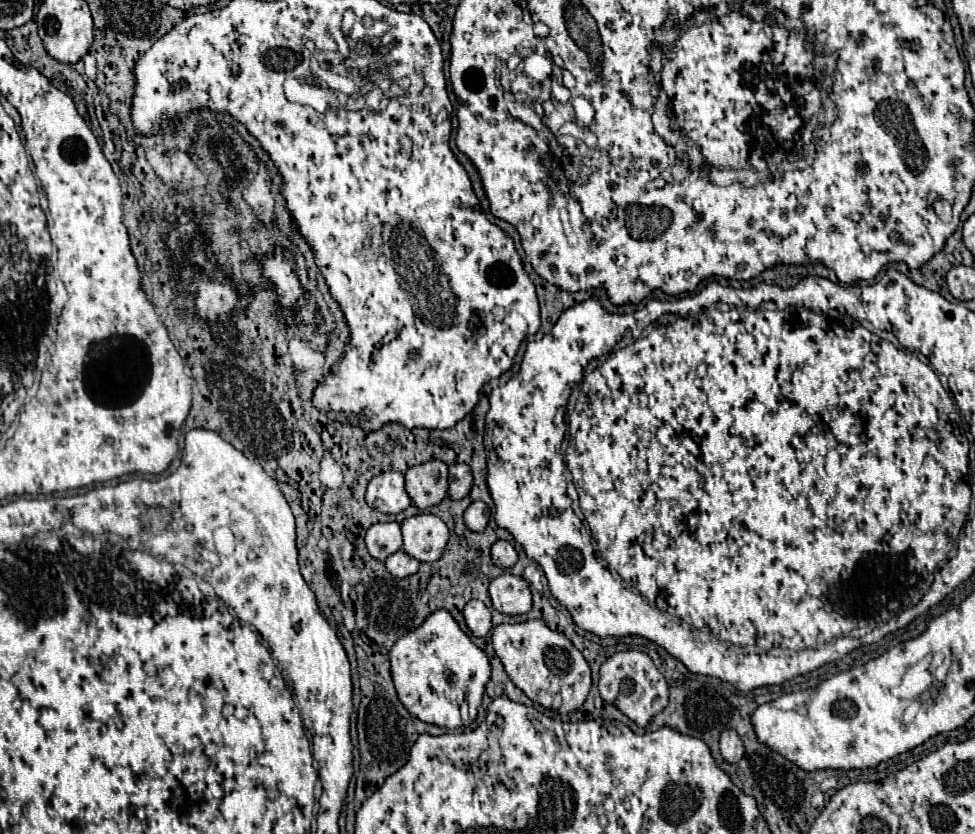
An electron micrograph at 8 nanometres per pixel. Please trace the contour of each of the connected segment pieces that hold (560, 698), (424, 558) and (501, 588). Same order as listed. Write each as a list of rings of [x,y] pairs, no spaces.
[[[532,619],[526,623],[504,623],[494,627],[492,643],[510,681],[534,703],[568,715],[584,705],[592,685],[590,665],[562,633],[548,629],[540,619]]]
[[[420,513],[404,519],[402,535],[404,535],[402,551],[418,559],[420,563],[438,561],[448,543],[446,523],[432,513]]]
[[[504,573],[490,583],[490,599],[496,611],[504,615],[522,615],[532,609],[530,587],[522,577]]]

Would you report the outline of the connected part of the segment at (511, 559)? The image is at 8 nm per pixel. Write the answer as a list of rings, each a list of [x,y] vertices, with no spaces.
[[[496,541],[492,545],[492,563],[502,569],[510,569],[518,561],[514,547],[508,541]]]

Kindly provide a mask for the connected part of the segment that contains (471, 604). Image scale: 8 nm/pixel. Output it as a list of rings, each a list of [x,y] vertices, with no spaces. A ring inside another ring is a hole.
[[[472,599],[466,603],[464,607],[464,619],[468,629],[472,631],[472,635],[476,637],[484,637],[490,629],[492,629],[492,619],[490,619],[490,611],[486,609],[486,605],[478,599]]]

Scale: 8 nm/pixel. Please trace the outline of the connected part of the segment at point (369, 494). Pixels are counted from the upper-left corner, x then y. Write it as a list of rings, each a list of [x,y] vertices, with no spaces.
[[[386,471],[370,479],[366,491],[366,503],[380,513],[400,513],[412,505],[406,489],[404,475],[398,471]]]

